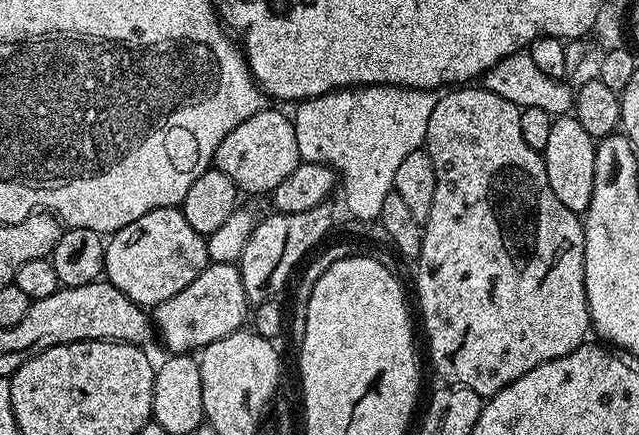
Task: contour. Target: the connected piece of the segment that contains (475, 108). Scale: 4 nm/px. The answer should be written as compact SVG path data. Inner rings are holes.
M456 87L445 97L441 96L436 102L434 112L430 114L430 127L426 127L426 139L424 145L426 151L430 155L430 159L434 163L434 171L436 172L436 182L434 183L434 203L430 203L430 215L428 220L423 222L422 247L420 248L420 256L415 262L416 265L416 297L420 300L420 313L424 316L424 329L428 332L428 353L432 356L432 365L436 368L436 373L440 377L445 377L449 386L460 385L464 389L474 391L482 399L493 397L498 391L502 391L510 383L514 383L514 379L518 379L522 375L526 375L526 371L534 371L534 367L538 367L542 363L546 363L550 359L558 359L570 355L570 351L577 349L579 345L585 344L587 333L590 333L590 322L588 319L588 304L586 303L586 283L584 282L584 227L581 218L577 214L572 213L562 203L558 203L558 195L554 195L554 191L550 191L550 179L546 179L546 167L544 166L543 156L534 147L530 147L530 143L526 143L526 139L522 139L522 125L520 123L520 106L510 103L506 99L502 99L502 95L494 95L489 89L483 87Z

